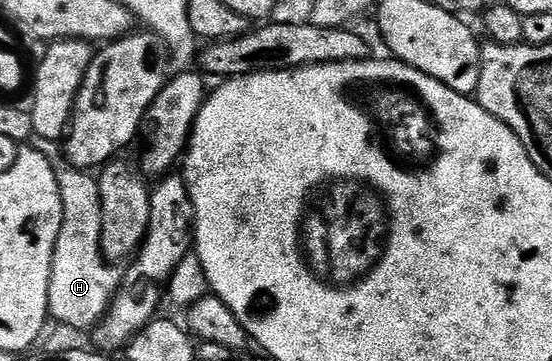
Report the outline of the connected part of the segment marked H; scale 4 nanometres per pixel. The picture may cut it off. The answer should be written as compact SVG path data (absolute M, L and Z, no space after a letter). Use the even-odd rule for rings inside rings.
M67 164L57 169L56 179L64 205L64 219L54 244L54 260L50 268L49 317L54 322L88 332L100 322L116 297L122 274L100 251L102 204L99 181L89 171L77 170Z

